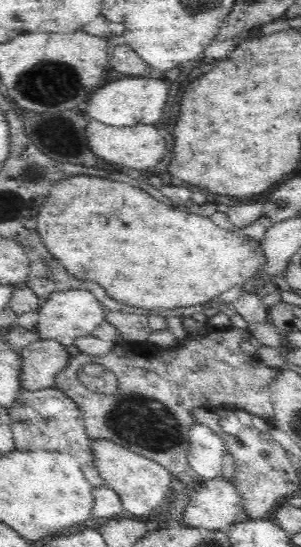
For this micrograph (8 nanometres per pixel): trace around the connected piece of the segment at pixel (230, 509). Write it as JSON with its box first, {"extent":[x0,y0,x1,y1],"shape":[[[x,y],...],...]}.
{"extent":[182,476,242,531],"shape":[[[222,476],[200,481],[197,498],[189,501],[182,527],[197,531],[227,531],[242,512],[240,495],[232,480]]]}

